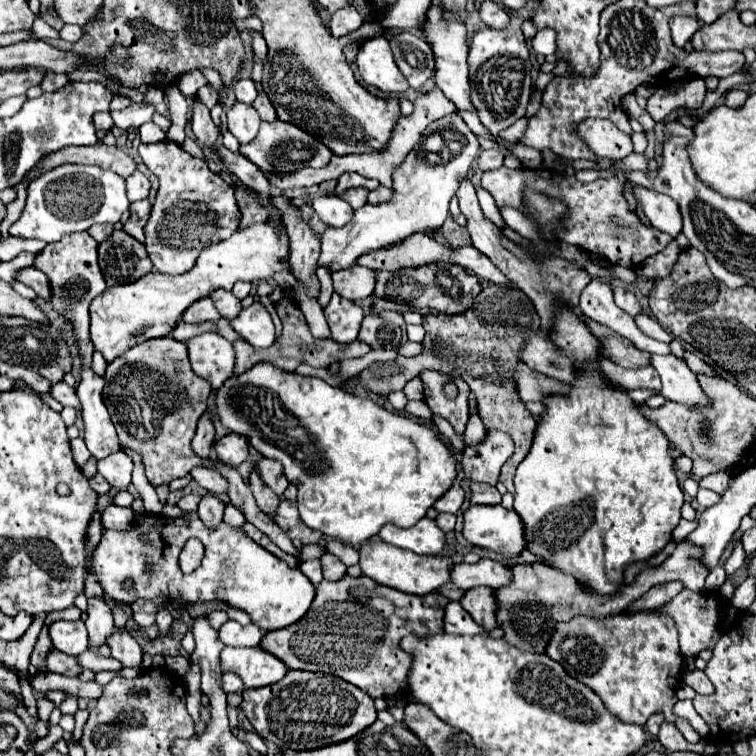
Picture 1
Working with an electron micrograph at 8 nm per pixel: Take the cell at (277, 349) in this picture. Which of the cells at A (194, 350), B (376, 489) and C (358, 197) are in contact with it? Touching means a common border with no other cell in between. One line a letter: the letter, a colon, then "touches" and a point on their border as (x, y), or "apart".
A: touches (235, 357)
B: touches (267, 362)
C: apart

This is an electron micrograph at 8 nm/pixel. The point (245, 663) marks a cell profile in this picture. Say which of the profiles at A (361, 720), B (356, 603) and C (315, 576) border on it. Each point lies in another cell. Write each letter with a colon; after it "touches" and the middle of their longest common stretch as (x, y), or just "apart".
A: touches (268, 685)
B: touches (274, 657)
C: apart

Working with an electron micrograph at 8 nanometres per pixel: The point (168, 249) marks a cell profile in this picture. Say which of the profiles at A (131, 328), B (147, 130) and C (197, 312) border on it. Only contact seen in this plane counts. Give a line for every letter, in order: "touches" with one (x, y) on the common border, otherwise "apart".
A: touches (196, 260)
B: touches (153, 142)
C: apart

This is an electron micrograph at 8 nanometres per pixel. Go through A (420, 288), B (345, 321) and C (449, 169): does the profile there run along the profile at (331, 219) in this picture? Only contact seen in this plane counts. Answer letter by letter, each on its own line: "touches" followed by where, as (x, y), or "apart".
A: apart
B: apart
C: touches (346, 224)

